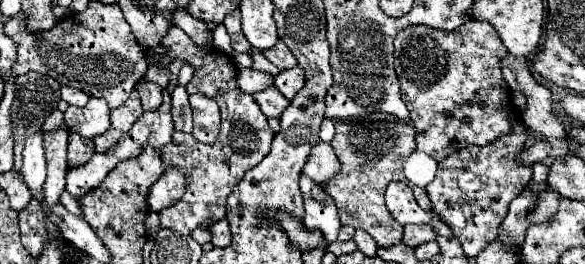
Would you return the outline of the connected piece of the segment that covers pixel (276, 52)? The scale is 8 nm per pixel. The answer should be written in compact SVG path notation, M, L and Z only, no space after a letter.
M281 39L277 41L275 47L267 49L263 55L265 55L273 65L277 65L279 69L291 69L291 67L297 65L297 59L293 57L293 53L289 51L289 47L287 47Z

